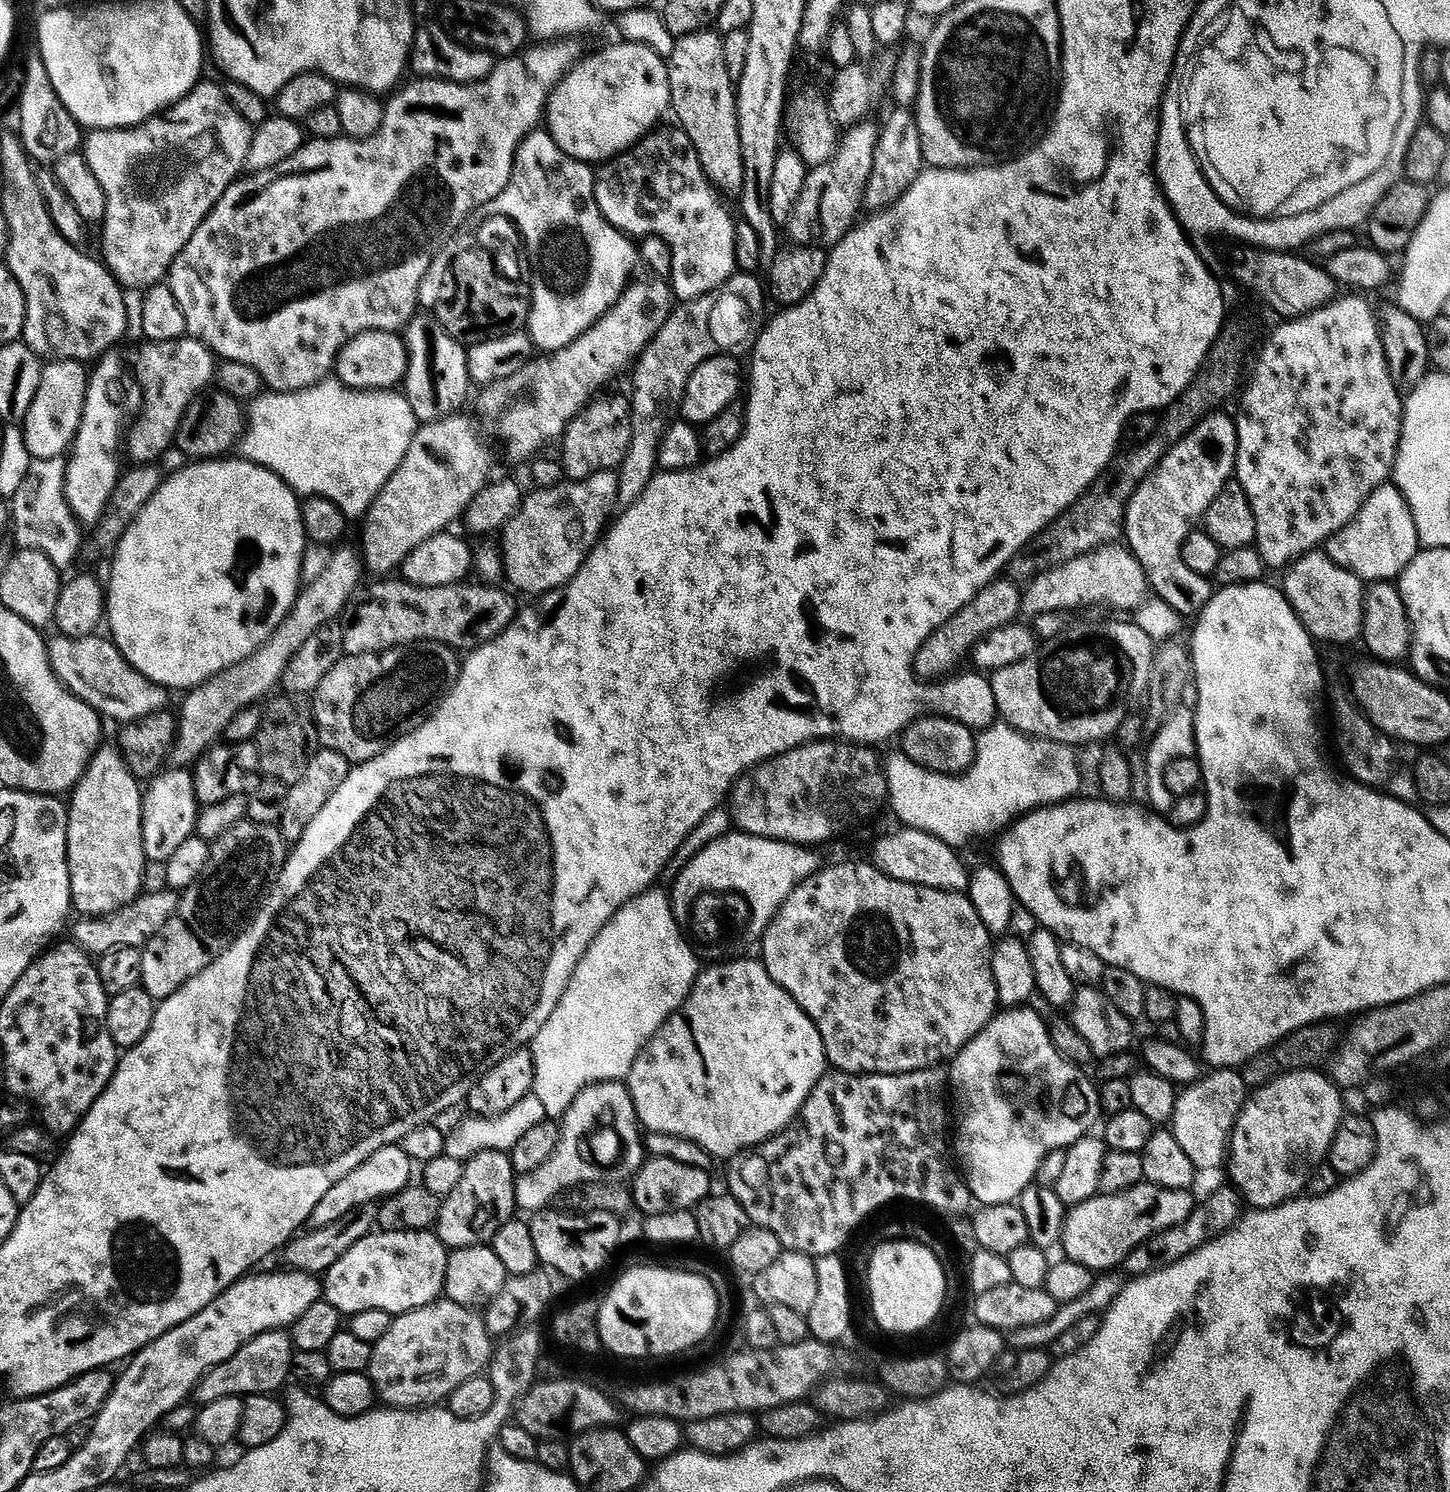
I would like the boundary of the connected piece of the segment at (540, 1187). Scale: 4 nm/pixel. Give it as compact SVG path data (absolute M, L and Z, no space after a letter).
M605 1082L602 1084L592 1084L585 1088L576 1096L575 1102L564 1111L562 1119L559 1121L560 1140L556 1143L556 1148L552 1152L552 1157L538 1170L531 1173L530 1178L521 1179L517 1183L515 1207L521 1208L527 1214L543 1212L549 1207L552 1199L561 1194L589 1181L592 1174L589 1170L594 1170L595 1179L608 1180L611 1177L612 1164L617 1164L620 1168L625 1168L629 1174L639 1172L644 1165L646 1153L641 1129L638 1127L636 1119L636 1107L632 1105L632 1096L628 1092L628 1085L624 1082Z

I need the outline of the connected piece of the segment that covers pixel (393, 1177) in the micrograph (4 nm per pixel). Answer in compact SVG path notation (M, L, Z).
M394 1142L394 1144L386 1145L385 1148L379 1148L369 1152L357 1168L352 1172L346 1172L341 1180L326 1190L324 1197L312 1211L313 1225L335 1225L347 1212L352 1212L363 1204L375 1205L379 1201L387 1200L395 1192L400 1192L413 1183L414 1161L403 1152L401 1145Z

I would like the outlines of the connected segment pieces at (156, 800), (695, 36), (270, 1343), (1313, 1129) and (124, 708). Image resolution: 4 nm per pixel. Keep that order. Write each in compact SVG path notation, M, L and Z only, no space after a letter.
M180 766L161 771L147 785L144 792L144 813L142 814L142 842L144 854L149 861L166 862L196 831L196 822L202 811L196 798L193 773Z
M716 30L691 32L677 39L672 55L667 57L672 91L671 111L676 112L679 127L700 151L700 161L708 179L721 193L738 194L744 185L742 142L738 134L738 110L734 72L728 69L725 37Z
M270 1328L267 1332L259 1332L251 1340L244 1341L244 1345L233 1356L205 1373L198 1385L198 1396L201 1396L201 1401L207 1402L223 1396L243 1398L263 1392L279 1393L279 1388L288 1376L288 1368L290 1372L293 1364L294 1349L291 1335L287 1331Z
M1305 1070L1303 1072L1288 1072L1285 1076L1279 1076L1277 1080L1272 1080L1270 1083L1264 1085L1263 1088L1255 1089L1249 1095L1248 1099L1244 1101L1244 1109L1240 1111L1240 1116L1236 1120L1236 1125L1232 1127L1232 1138L1230 1141L1230 1159L1227 1161L1226 1168L1232 1171L1231 1183L1234 1185L1237 1192L1245 1201L1252 1203L1253 1209L1259 1210L1262 1208L1277 1208L1280 1204L1287 1204L1289 1200L1299 1197L1305 1191L1308 1176L1312 1173L1313 1167L1327 1157L1334 1134L1338 1130L1341 1120L1346 1115L1344 1109L1344 1100L1341 1089L1333 1084L1327 1075L1324 1076L1320 1070Z
M100 634L91 636L61 636L53 635L53 640L47 641L48 661L52 663L54 674L63 682L66 688L79 699L86 701L90 707L95 708L101 717L119 722L131 722L141 720L144 716L149 716L155 712L165 711L169 707L169 689L156 684L150 678L146 678L134 665L129 662L111 639L103 640Z

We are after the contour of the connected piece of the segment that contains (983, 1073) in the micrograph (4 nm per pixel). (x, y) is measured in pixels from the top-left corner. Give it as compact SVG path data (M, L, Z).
M1021 1006L1019 1008L1009 1008L1001 1011L992 1017L992 1021L976 1035L973 1040L964 1045L956 1053L952 1064L952 1076L950 1072L950 1092L956 1095L956 1108L954 1104L954 1132L956 1128L956 1144L954 1140L954 1156L960 1159L958 1163L959 1171L962 1173L965 1184L972 1191L973 1197L981 1205L985 1204L1007 1204L1015 1201L1025 1188L1033 1183L1036 1171L1040 1168L1041 1161L1049 1152L1055 1152L1063 1149L1065 1146L1071 1146L1076 1143L1081 1135L1080 1119L1088 1112L1088 1092L1084 1089L1084 1076L1079 1067L1062 1058L1058 1050L1054 1050L1054 1042L1050 1042L1050 1034L1045 1017L1039 1016L1032 1009L1032 1006Z

